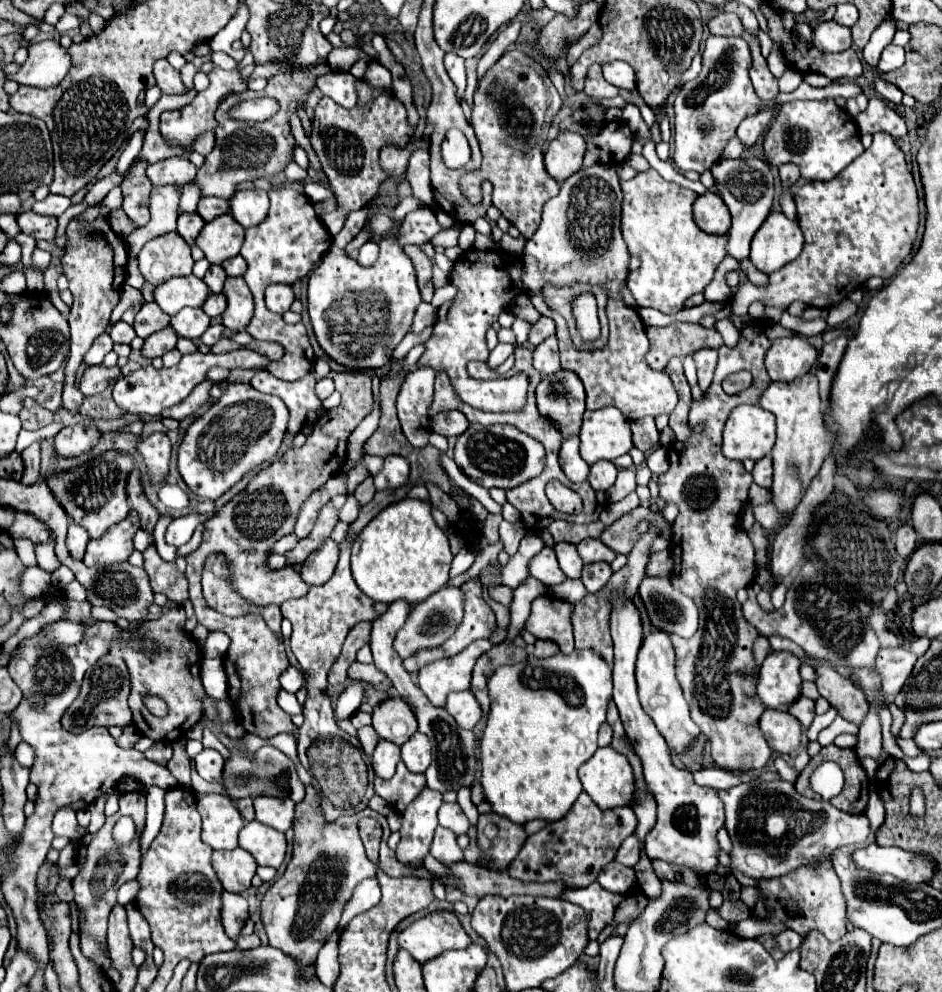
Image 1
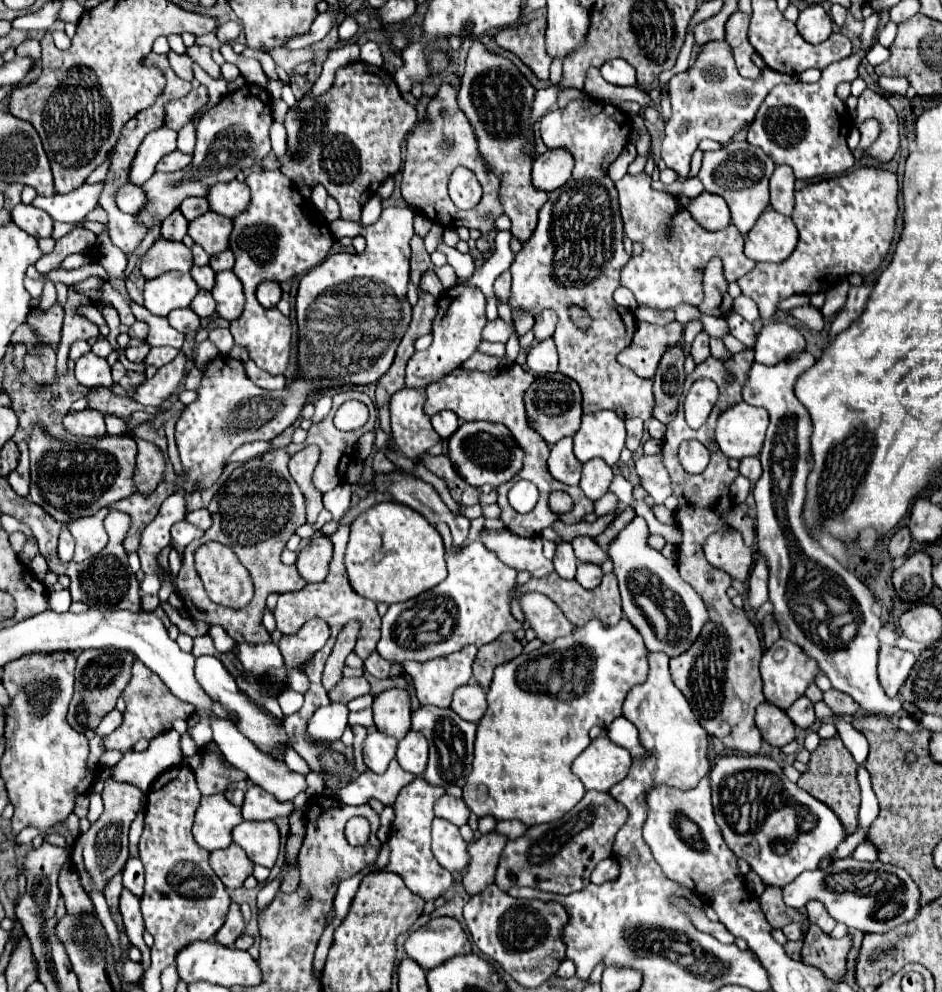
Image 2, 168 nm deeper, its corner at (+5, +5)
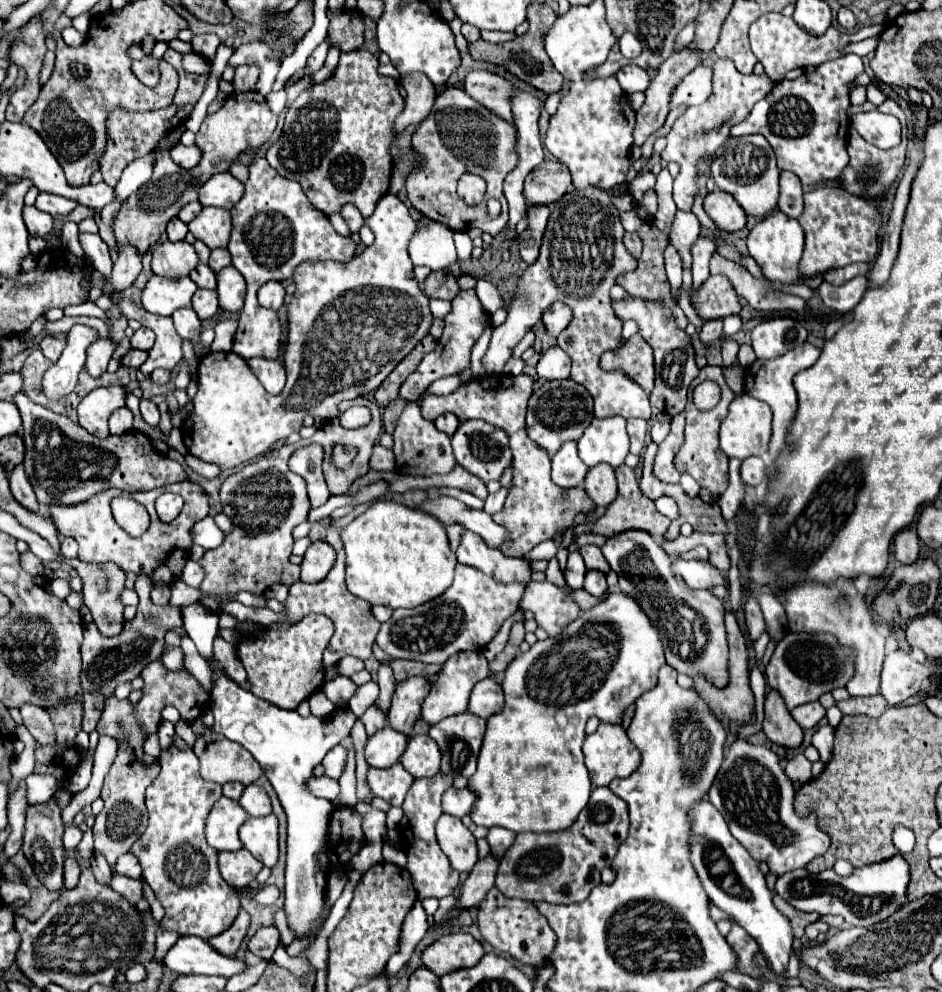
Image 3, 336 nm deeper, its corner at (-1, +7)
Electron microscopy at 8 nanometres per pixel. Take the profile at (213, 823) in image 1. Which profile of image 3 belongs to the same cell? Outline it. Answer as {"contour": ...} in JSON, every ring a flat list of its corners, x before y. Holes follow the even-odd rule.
{"contour":[[221,797,209,817,207,817,207,825,205,825,205,835,207,835,207,843,217,849,217,851,237,851,241,849,241,841,239,841,239,827,245,823,247,813,245,809,239,805,239,801]]}

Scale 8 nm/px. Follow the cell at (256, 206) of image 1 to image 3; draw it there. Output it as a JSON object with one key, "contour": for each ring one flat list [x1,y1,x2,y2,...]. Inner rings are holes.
{"contour":[[217,173,199,189,199,201,205,207,233,209,233,205,243,197,243,183,231,173]]}

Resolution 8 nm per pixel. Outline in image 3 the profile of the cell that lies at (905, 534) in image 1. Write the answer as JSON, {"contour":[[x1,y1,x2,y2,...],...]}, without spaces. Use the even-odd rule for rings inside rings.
{"contour":[[903,529,893,541,893,551,899,563,913,563,919,557,919,537,913,529]]}

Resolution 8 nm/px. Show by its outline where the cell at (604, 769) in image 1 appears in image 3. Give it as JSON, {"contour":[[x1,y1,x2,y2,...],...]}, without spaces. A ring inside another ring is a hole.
{"contour":[[601,723,593,735,585,737,583,753,593,787,609,785,617,777,629,777,641,763,639,749,629,741,621,725]]}

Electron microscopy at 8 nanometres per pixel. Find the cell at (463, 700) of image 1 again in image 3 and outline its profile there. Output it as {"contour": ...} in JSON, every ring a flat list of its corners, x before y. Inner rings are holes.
{"contour":[[489,677,479,681,471,691,471,699,469,699,469,709,467,711,477,715,477,717,481,717,481,719,489,719,491,715,499,713,501,709,503,709,501,685,497,685]]}

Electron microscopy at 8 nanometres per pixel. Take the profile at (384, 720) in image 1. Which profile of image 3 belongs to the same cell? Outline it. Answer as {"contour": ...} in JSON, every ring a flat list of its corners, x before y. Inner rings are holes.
{"contour":[[409,677,401,683,397,683,387,723,395,731,401,731,409,735,415,727,415,721,421,715,421,703,429,693,429,681,425,677]]}

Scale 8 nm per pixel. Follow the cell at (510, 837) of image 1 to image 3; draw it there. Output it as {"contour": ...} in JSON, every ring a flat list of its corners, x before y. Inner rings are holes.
{"contour":[[491,853,485,859,479,859,473,867,473,871,469,873,469,877,465,879,465,883,461,885,461,895,459,895,459,907,467,909,467,907,477,907,485,895,489,893,489,889,495,885,495,873,499,867,499,859,493,857]]}

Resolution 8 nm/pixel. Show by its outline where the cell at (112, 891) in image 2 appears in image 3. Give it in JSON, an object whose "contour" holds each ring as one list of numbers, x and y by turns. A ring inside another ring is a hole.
{"contour":[[125,853,117,859,117,865,115,865,115,871,119,875,125,875,125,877,131,877,131,879,141,879,141,865,137,861,137,857,133,853]]}

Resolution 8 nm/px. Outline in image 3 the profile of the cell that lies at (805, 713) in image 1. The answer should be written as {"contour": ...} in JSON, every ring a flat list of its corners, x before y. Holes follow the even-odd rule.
{"contour":[[811,701,811,703,805,703,805,705,799,705,791,711,793,719,803,727,803,729,813,729,817,727,823,717,825,717,825,709,819,701]]}

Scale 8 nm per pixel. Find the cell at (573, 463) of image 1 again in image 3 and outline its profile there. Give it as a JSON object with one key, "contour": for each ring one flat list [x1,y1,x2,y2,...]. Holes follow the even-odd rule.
{"contour":[[567,441,563,447,553,455,553,469,551,479,559,487,581,487,587,475,587,465,577,455,577,443]]}

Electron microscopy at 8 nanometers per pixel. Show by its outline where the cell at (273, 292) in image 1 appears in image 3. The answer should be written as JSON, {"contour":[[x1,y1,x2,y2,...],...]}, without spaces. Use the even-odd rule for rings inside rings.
{"contour":[[269,281,259,289,259,303,267,309,277,311,283,305,283,297,285,297,285,289,277,281]]}

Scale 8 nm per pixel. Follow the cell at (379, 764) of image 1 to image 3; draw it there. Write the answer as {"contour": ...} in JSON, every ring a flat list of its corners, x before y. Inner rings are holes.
{"contour":[[385,727,369,737,365,745,365,759,371,767,387,769,399,761,407,747,407,735]]}

